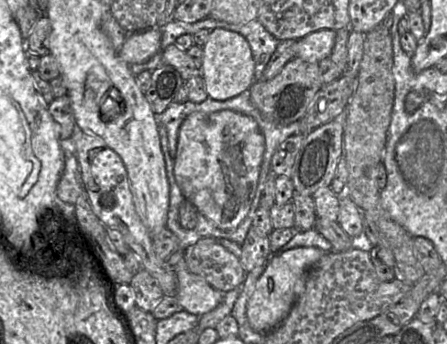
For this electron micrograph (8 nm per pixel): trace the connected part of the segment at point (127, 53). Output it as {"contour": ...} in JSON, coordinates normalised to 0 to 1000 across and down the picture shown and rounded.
{"contour":[[[353,78],[298,93],[275,125],[264,160],[289,189],[318,186],[360,140],[362,90]]]}

